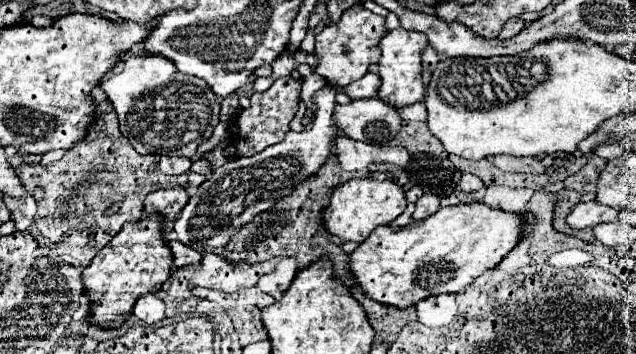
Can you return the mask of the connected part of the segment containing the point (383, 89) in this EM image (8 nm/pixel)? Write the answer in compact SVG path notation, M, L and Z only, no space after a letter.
M403 28L391 30L379 42L381 58L379 58L379 96L393 108L403 108L415 102L421 102L425 96L425 86L421 82L421 50L427 46L427 36L421 32L409 32Z

